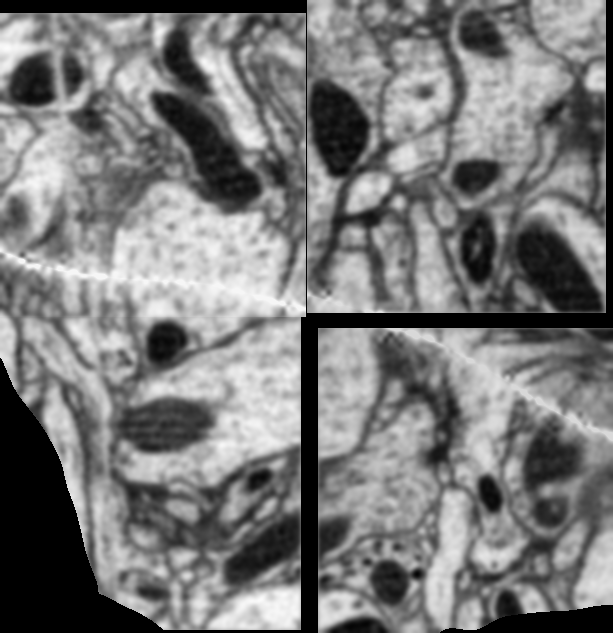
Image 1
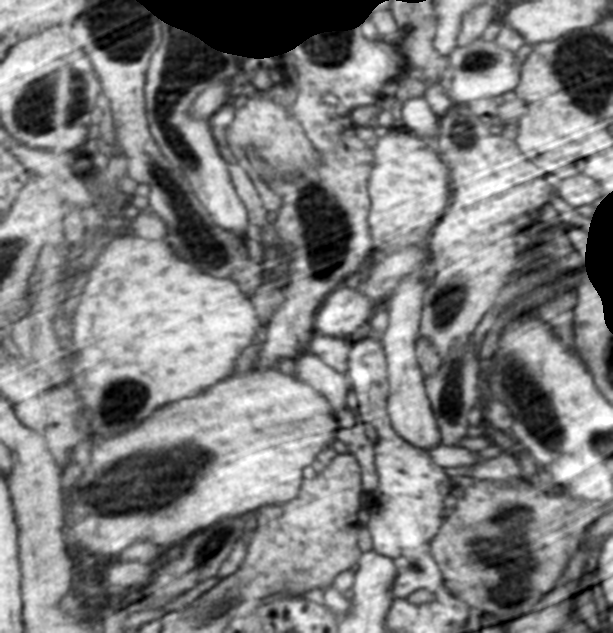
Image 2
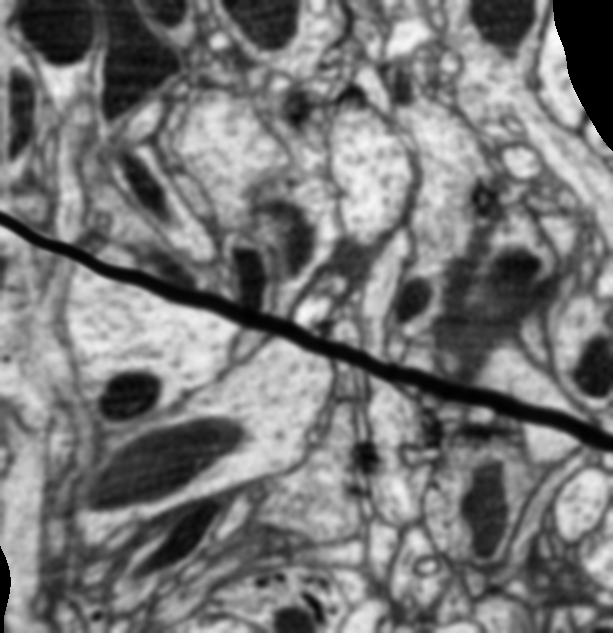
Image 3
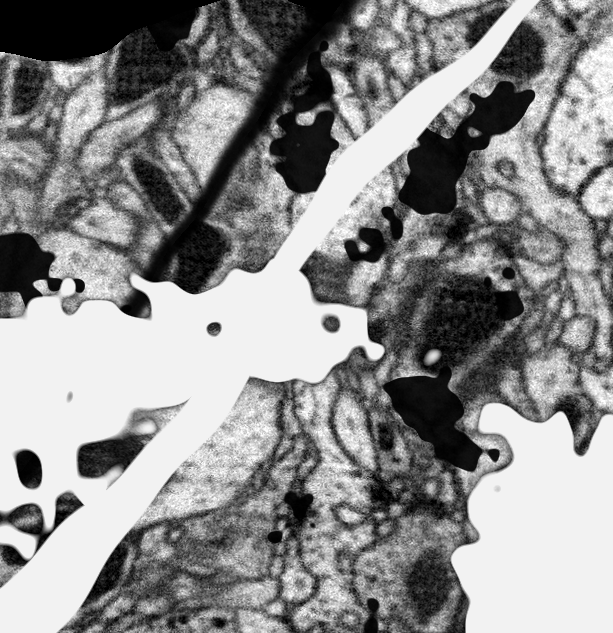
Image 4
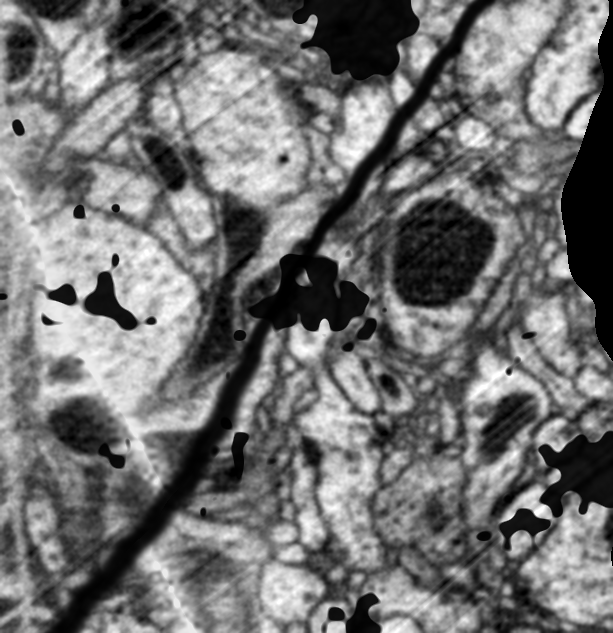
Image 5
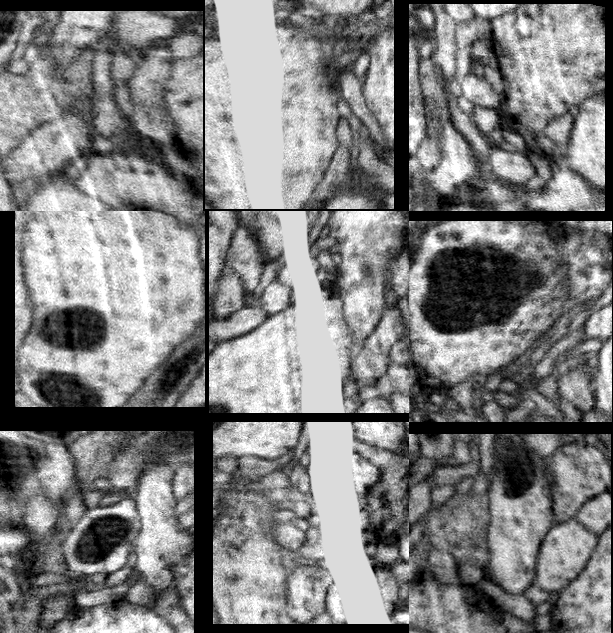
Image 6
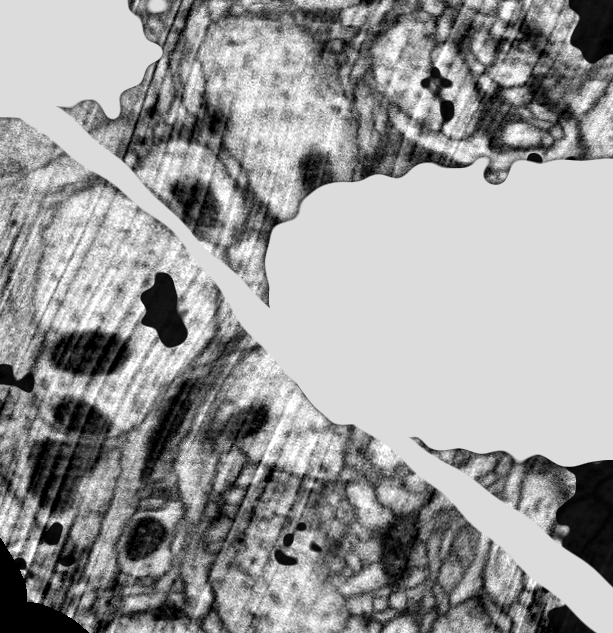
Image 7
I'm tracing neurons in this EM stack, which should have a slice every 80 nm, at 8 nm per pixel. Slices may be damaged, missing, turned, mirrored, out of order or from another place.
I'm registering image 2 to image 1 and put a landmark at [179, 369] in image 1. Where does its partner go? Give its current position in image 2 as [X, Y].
[145, 422]

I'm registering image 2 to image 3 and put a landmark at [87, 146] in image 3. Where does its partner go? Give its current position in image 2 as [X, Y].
[138, 126]

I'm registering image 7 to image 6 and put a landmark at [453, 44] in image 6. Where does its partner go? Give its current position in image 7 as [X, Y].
[472, 29]

